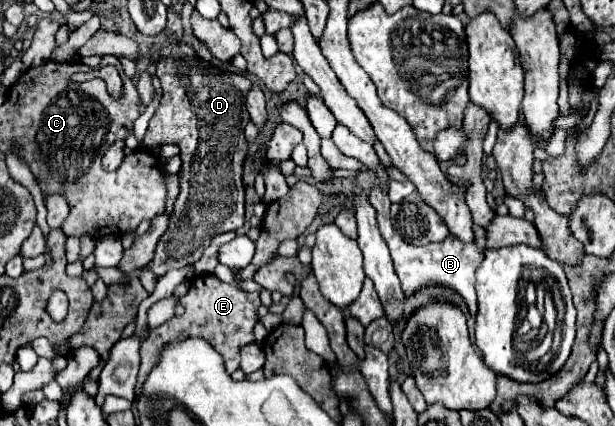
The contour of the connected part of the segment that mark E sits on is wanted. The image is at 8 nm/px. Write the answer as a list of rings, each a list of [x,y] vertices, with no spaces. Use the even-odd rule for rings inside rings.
[[[200,274],[200,276],[194,276],[190,280],[188,294],[180,302],[186,308],[184,314],[174,316],[168,322],[154,328],[150,332],[148,340],[144,340],[140,346],[142,364],[140,364],[140,372],[138,372],[136,394],[142,394],[142,386],[150,374],[150,370],[156,366],[156,362],[160,358],[158,354],[164,350],[166,344],[180,342],[186,338],[202,338],[202,340],[210,342],[210,346],[214,346],[214,350],[224,358],[226,372],[232,374],[240,366],[240,348],[254,342],[252,328],[256,324],[256,308],[260,306],[260,294],[258,292],[246,292],[238,286],[224,284],[218,278]]]

